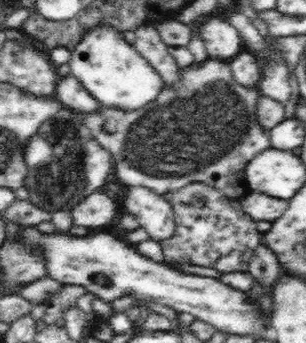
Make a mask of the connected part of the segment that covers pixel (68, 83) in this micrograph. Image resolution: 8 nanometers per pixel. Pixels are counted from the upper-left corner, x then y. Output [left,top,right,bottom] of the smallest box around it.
[56,77,105,113]

